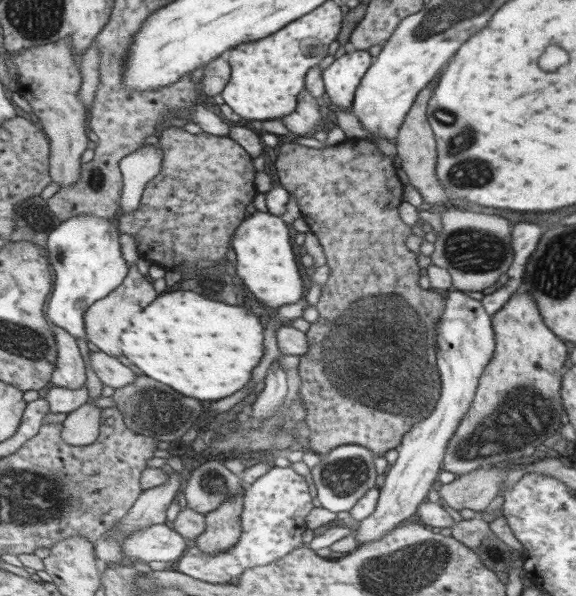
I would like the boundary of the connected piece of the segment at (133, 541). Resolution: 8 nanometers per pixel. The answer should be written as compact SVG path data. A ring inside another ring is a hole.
M168 523L152 524L131 532L121 542L120 549L123 556L135 561L172 565L186 549L184 540Z

